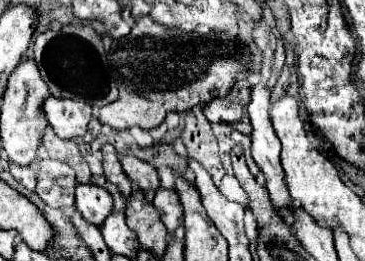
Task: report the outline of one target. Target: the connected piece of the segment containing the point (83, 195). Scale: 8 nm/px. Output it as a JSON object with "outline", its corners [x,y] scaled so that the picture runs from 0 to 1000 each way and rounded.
{"outline":[[[208,709],[208,801],[241,854],[274,870],[307,816],[307,755],[268,709]]]}

